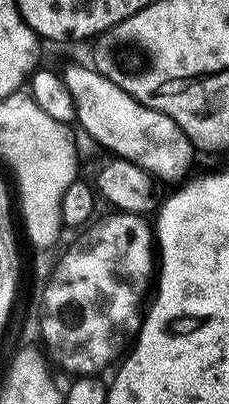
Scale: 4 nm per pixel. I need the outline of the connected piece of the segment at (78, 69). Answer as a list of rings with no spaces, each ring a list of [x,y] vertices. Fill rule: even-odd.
[[[71,64],[61,72],[64,86],[68,88],[75,107],[75,120],[112,157],[128,160],[141,166],[152,177],[180,181],[183,177],[183,163],[192,141],[179,129],[177,122],[125,94],[121,86],[109,82],[94,68],[83,64]]]

